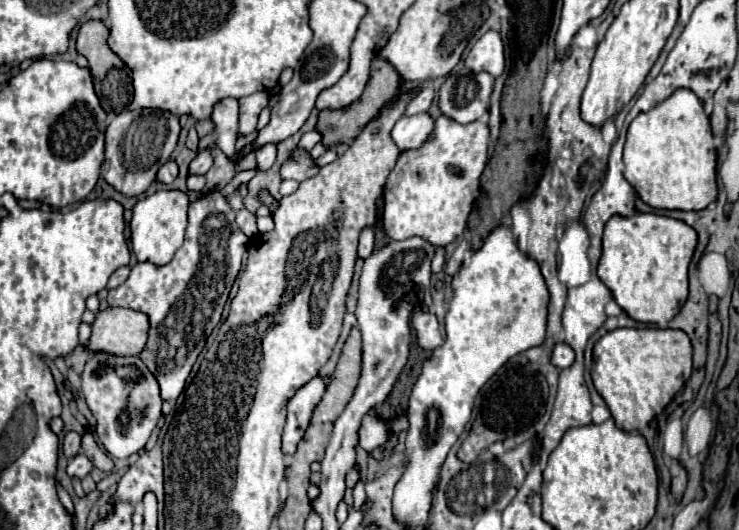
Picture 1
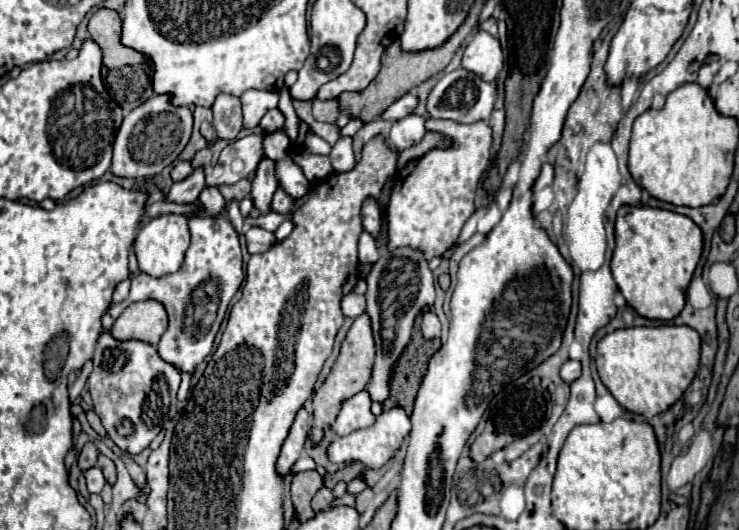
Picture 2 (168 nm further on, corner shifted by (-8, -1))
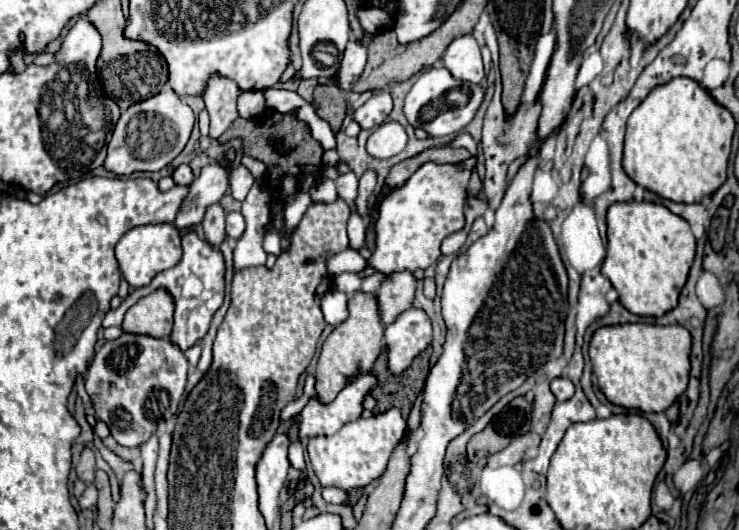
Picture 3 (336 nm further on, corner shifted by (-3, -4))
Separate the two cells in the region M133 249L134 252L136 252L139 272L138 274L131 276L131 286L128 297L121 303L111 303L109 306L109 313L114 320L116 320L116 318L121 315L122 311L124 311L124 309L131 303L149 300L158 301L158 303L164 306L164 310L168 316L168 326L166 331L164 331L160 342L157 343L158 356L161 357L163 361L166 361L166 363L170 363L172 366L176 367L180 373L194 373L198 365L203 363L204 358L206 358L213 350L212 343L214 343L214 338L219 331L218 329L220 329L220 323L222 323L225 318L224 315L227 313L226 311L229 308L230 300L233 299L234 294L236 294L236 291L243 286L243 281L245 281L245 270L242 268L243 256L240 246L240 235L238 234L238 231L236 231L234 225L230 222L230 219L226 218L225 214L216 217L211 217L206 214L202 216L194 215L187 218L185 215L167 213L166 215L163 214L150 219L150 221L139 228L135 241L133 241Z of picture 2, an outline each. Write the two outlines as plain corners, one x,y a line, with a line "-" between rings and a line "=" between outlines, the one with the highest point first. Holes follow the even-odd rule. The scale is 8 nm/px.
167,213
150,219
141,228
133,241
133,249
136,252
139,272
152,277
164,277
176,273
182,266
185,253
190,247
189,218
185,215
=
206,214
189,216
188,225
191,236
190,247
186,250
185,259
180,269
176,273
164,275
164,277
152,277
138,272
138,274
131,276
128,297
121,303
111,303
109,306
109,313
116,320
122,311
134,302
154,300
163,305
168,316
168,326
160,342
157,343
157,353
163,361
172,364
180,373
194,373
198,365
203,363
204,358
211,353
212,343
214,343
214,338
220,329
220,323
225,318
224,315
227,313
230,300
233,299
234,294
245,281
240,235
225,214
216,217

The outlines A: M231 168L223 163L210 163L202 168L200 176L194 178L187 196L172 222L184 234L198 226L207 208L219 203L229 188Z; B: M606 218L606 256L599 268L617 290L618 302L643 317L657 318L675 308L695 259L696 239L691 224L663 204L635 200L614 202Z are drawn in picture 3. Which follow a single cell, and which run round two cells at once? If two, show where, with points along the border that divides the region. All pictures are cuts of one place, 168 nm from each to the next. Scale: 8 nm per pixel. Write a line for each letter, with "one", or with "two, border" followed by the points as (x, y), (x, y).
A: one
B: one

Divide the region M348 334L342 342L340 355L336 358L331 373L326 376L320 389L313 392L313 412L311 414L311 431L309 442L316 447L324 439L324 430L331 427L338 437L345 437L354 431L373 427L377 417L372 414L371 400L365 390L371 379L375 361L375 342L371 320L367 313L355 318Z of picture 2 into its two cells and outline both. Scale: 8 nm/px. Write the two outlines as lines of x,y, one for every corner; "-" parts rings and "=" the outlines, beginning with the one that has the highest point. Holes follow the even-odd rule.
364,312
360,317
355,318
353,323
343,340
344,342
342,342
340,355
333,363
331,373
326,376
320,389
313,392
313,412
311,414
311,431
308,440
313,447
316,447
324,439
324,430
334,424
342,404
356,393
364,391
371,379
371,371
373,371
375,361
375,342
371,320
368,314
=
367,390
356,393
342,404
331,428
338,437
345,437
354,431
373,427
377,417
372,414
370,405
371,400

